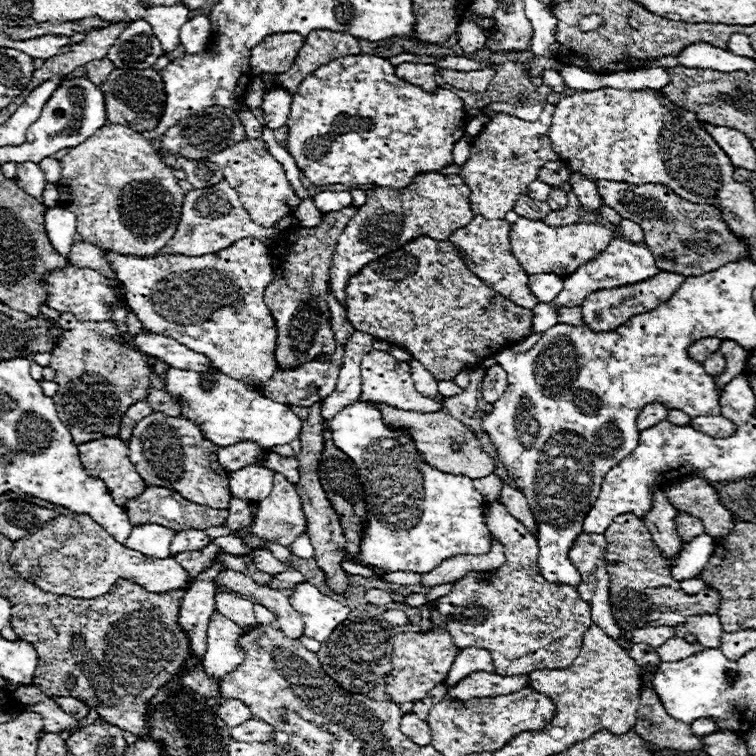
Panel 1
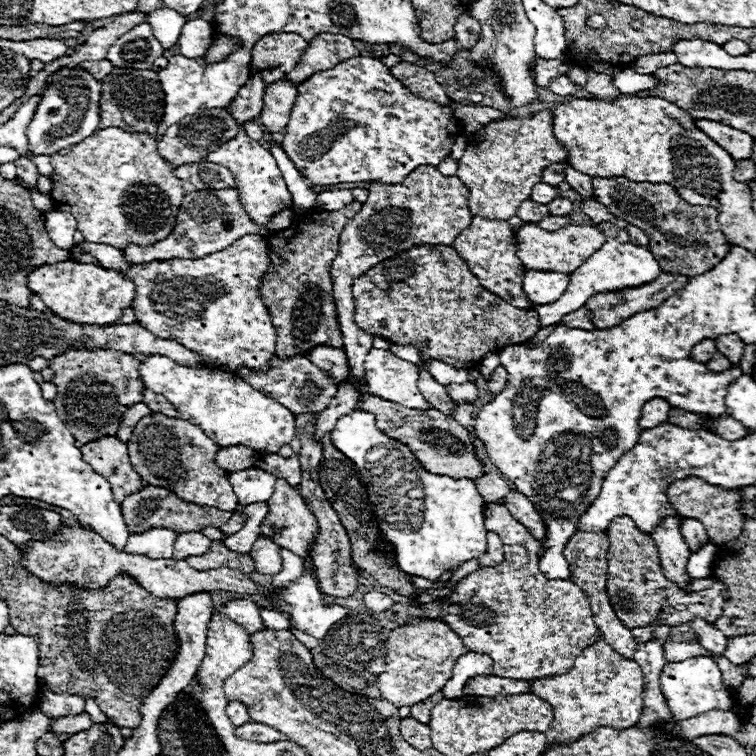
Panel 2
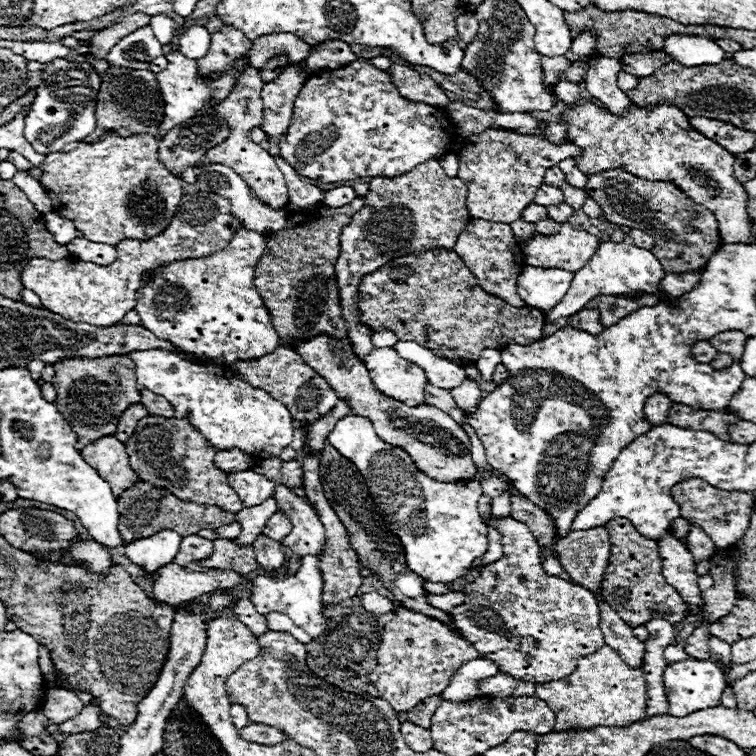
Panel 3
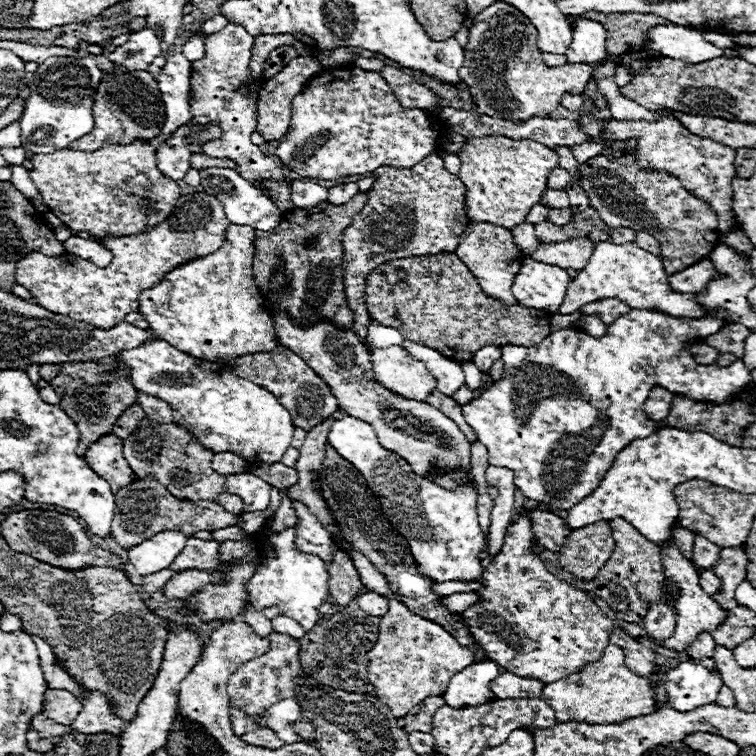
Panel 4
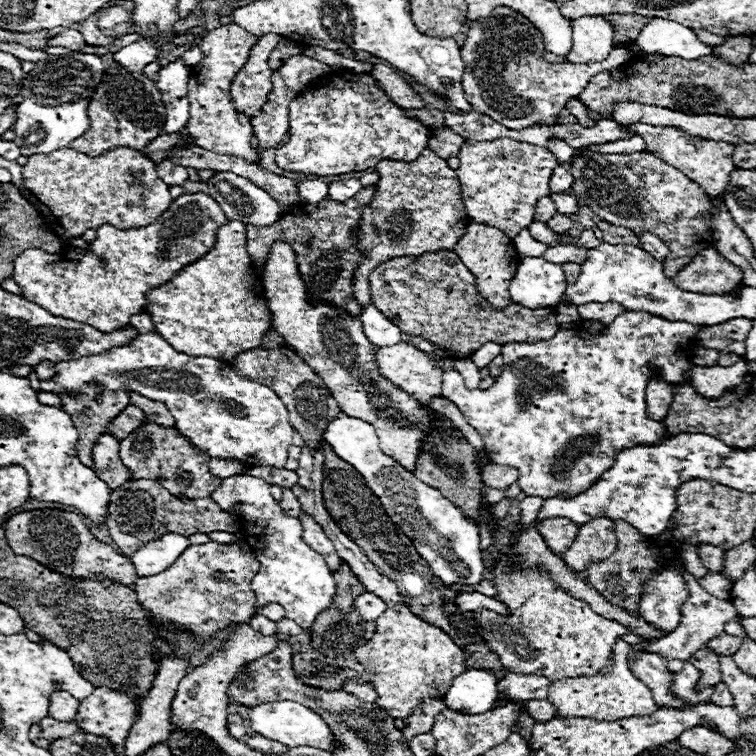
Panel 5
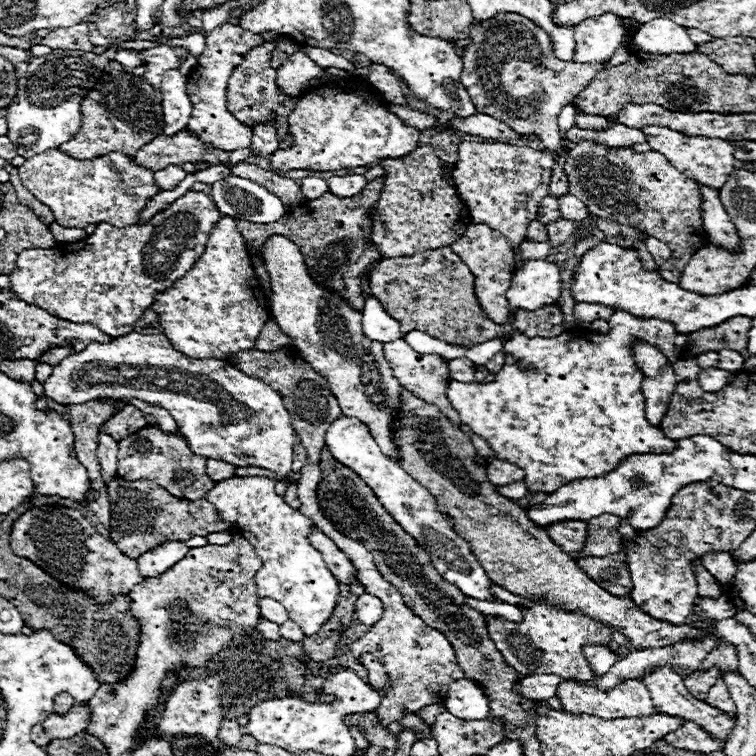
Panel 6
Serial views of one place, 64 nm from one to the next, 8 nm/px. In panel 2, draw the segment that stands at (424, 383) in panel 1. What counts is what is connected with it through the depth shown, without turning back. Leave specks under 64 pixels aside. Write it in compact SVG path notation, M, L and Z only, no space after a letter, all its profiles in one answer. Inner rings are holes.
M418 366L418 390L424 394L424 398L440 412L444 414L452 414L452 408L454 408L454 402L452 398L446 394L444 386L440 382L436 382L432 378L432 374L428 370L424 370L424 366Z

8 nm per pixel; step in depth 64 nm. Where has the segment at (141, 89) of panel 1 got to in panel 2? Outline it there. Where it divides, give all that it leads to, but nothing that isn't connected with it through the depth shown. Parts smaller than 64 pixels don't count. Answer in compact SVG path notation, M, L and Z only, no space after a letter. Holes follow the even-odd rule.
M116 70L102 80L100 100L100 128L124 126L124 130L140 130L156 134L160 118L164 114L164 92L158 72L154 70Z

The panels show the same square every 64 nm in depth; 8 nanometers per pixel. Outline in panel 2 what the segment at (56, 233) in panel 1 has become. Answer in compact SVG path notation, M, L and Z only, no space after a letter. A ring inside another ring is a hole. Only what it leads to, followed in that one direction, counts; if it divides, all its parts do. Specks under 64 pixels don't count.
M50 210L44 214L44 218L46 218L46 230L52 242L62 250L72 250L72 246L76 244L72 238L76 232L76 218L60 210Z

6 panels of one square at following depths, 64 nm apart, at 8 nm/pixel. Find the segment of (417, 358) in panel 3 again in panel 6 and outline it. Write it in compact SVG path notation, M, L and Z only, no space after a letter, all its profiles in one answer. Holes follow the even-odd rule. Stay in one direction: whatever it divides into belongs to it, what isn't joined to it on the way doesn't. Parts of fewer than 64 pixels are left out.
M616 312L612 318L610 318L610 332L608 334L595 334L595 332L589 330L582 330L578 328L578 335L575 329L572 331L565 331L564 333L553 338L554 340L546 340L546 338L526 338L524 334L514 334L510 340L504 342L504 348L502 352L506 354L506 362L502 366L502 370L496 374L496 380L490 382L490 384L466 384L466 382L458 382L458 380L450 380L448 382L448 388L446 388L446 396L448 400L452 402L452 406L458 410L460 414L460 420L466 424L466 426L472 426L472 430L476 430L476 434L480 434L488 446L496 452L496 458L498 460L506 460L510 464L516 464L518 468L524 470L524 484L526 488L530 490L530 494L534 492L546 492L546 494L552 494L556 492L558 488L562 488L564 484L570 484L574 480L582 480L582 478L598 478L598 476L604 476L608 474L612 468L616 468L620 464L622 458L626 458L628 454L634 454L634 452L644 452L644 450L670 450L672 446L676 446L670 438L664 436L660 424L658 426L652 426L648 420L646 420L646 414L644 414L644 396L642 396L642 380L644 380L644 374L642 370L636 366L636 360L634 360L634 348L632 348L632 342L634 340L644 340L652 346L656 346L662 354L670 356L672 362L678 360L680 352L684 352L684 346L688 342L688 334L678 334L674 324L670 322L664 322L664 320L656 320L656 318L638 318L638 316L632 316L628 312ZM706 368L706 370L700 370L698 384L704 392L718 392L726 384L730 384L732 378L736 378L736 374L738 374L738 370L728 372L728 370L720 370L720 368Z

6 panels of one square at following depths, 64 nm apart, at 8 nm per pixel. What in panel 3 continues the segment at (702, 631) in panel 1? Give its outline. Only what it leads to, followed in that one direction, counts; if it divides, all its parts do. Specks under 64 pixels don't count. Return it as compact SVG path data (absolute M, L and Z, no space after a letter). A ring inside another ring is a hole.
M710 634L710 638L708 638L708 650L710 650L710 654L712 654L716 660L722 660L724 664L730 664L730 662L732 662L732 660L730 660L730 644L724 642L724 640L720 640L720 638L714 636L714 634Z

